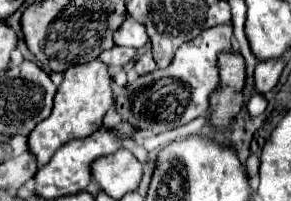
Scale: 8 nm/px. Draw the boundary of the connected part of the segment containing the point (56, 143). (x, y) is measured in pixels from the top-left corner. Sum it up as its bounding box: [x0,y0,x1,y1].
[29,60,113,166]

